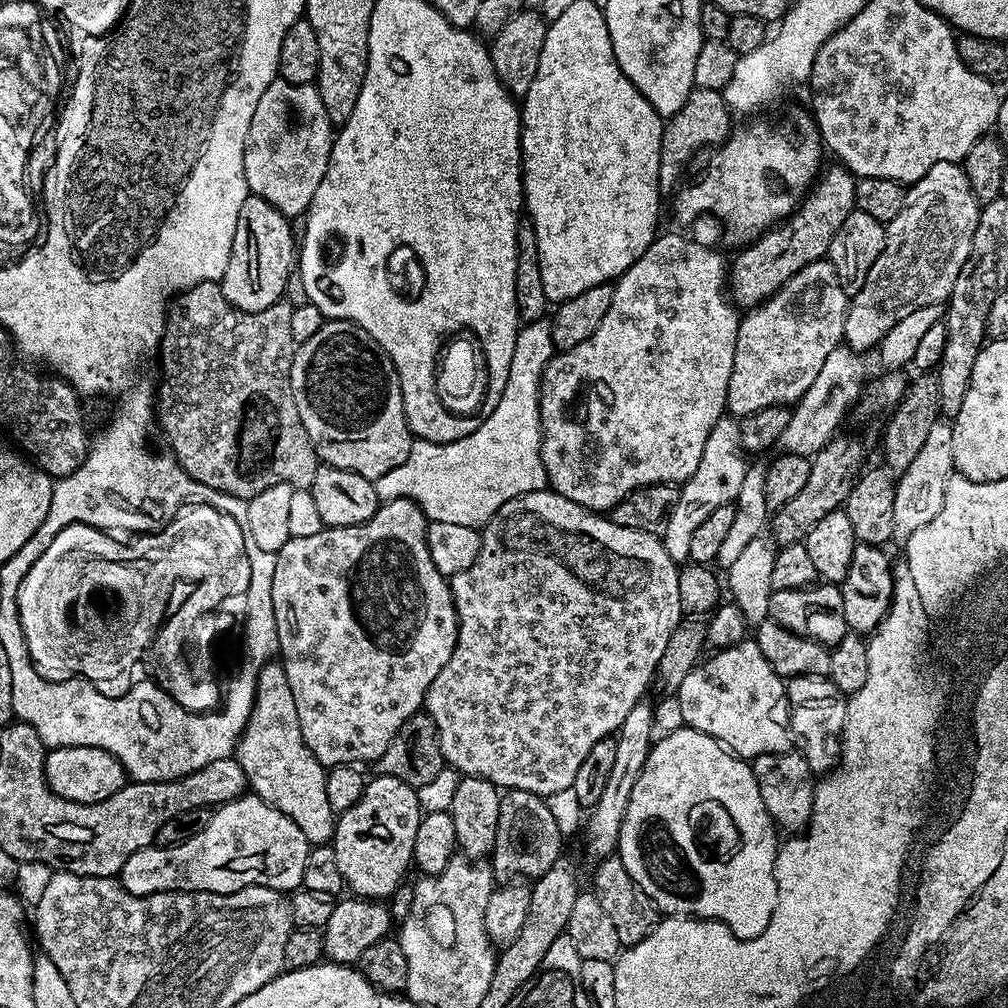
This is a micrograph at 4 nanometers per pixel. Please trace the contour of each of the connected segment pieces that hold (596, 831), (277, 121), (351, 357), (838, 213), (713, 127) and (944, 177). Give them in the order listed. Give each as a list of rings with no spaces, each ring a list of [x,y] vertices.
[[[641,702],[626,714],[626,722],[622,722],[619,732],[615,733],[616,749],[614,750],[614,766],[610,770],[610,778],[602,790],[602,798],[587,813],[586,823],[582,828],[584,844],[588,852],[595,858],[611,856],[617,851],[620,842],[620,831],[626,814],[626,806],[630,802],[630,794],[634,790],[634,782],[638,782],[638,774],[642,774],[642,766],[646,766],[646,758],[652,752],[653,740],[650,726],[653,725],[653,705]]]
[[[279,78],[266,86],[266,94],[258,101],[258,110],[250,118],[250,130],[244,147],[244,173],[251,195],[264,192],[266,202],[289,218],[303,217],[307,213],[308,168],[312,168],[312,188],[318,190],[318,182],[326,174],[330,162],[334,125],[322,106],[322,98],[315,83],[295,84]]]
[[[325,319],[318,334],[298,345],[292,359],[290,382],[294,402],[298,402],[298,418],[302,418],[306,434],[310,434],[317,457],[327,467],[357,472],[362,478],[375,482],[382,478],[382,474],[394,470],[394,466],[402,466],[402,462],[410,458],[414,437],[402,406],[400,375],[386,350],[382,350],[362,326],[349,320]]]
[[[843,166],[835,167],[825,167],[819,173],[810,191],[801,199],[799,208],[787,220],[769,228],[751,244],[741,247],[733,260],[731,257],[726,272],[726,288],[741,309],[758,307],[787,280],[794,278],[802,266],[810,266],[810,262],[827,257],[830,242],[834,242],[834,234],[838,234],[838,226],[842,226],[842,222],[846,222],[856,208],[857,177]]]
[[[697,87],[692,89],[690,98],[686,98],[682,110],[678,110],[678,114],[667,117],[664,126],[660,165],[658,166],[661,193],[671,193],[681,183],[686,169],[692,163],[692,157],[697,152],[723,144],[729,139],[734,128],[732,119],[734,116],[726,106],[723,91]]]
[[[938,162],[938,166],[930,166],[930,170],[926,170],[926,174],[915,184],[911,185],[904,193],[904,208],[898,214],[898,218],[894,218],[886,226],[886,235],[884,237],[884,249],[882,254],[878,254],[878,262],[874,262],[874,266],[870,266],[870,274],[866,274],[866,282],[862,286],[862,290],[858,290],[858,294],[854,294],[848,301],[848,313],[846,314],[846,322],[844,323],[844,339],[843,343],[855,350],[872,350],[879,345],[884,335],[891,330],[896,323],[900,322],[906,315],[911,314],[919,307],[930,307],[931,304],[944,304],[948,300],[955,279],[958,278],[959,271],[962,270],[963,264],[967,261],[971,254],[971,243],[974,240],[975,227],[978,226],[982,204],[976,199],[975,194],[970,190],[970,182],[966,178],[963,167],[957,162]]]

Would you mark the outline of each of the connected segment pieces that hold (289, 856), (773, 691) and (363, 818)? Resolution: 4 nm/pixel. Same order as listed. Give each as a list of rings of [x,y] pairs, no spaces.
[[[245,794],[215,809],[202,834],[194,834],[194,838],[169,848],[153,846],[130,854],[130,858],[126,858],[126,866],[122,866],[118,874],[118,879],[124,889],[135,896],[149,896],[159,892],[226,894],[237,892],[246,886],[266,886],[281,894],[292,894],[304,883],[309,847],[306,834],[302,834],[302,830],[298,830],[298,826],[294,826],[294,822],[290,822],[290,818],[282,814],[282,810],[270,806],[255,794]]]
[[[745,638],[739,644],[731,644],[729,648],[721,648],[711,654],[713,656],[709,660],[707,657],[692,668],[690,674],[686,674],[682,686],[676,691],[675,696],[681,703],[685,725],[707,736],[713,736],[733,756],[753,758],[789,751],[793,747],[794,737],[788,722],[790,709],[786,684],[772,669],[770,662],[762,658],[762,650],[758,650],[755,639]]]
[[[379,774],[373,775],[373,777],[373,780],[371,777],[371,779],[365,783],[362,798],[356,802],[354,806],[350,806],[350,810],[339,813],[336,821],[336,833],[333,834],[330,843],[334,854],[338,857],[338,867],[342,870],[342,878],[344,879],[347,891],[366,900],[384,902],[392,897],[397,886],[409,875],[408,868],[411,869],[413,867],[412,855],[414,854],[414,837],[418,834],[418,822],[422,815],[422,809],[420,807],[420,794],[417,789],[410,787],[406,782],[402,782],[398,778],[390,778],[389,776],[381,776]]]

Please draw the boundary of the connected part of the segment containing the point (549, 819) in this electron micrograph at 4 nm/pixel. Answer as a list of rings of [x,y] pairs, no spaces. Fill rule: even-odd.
[[[518,790],[505,791],[498,806],[498,834],[494,834],[494,846],[490,857],[492,875],[501,885],[513,882],[535,882],[554,862],[562,858],[560,852],[562,837],[554,814],[550,814],[547,799],[533,792]]]

